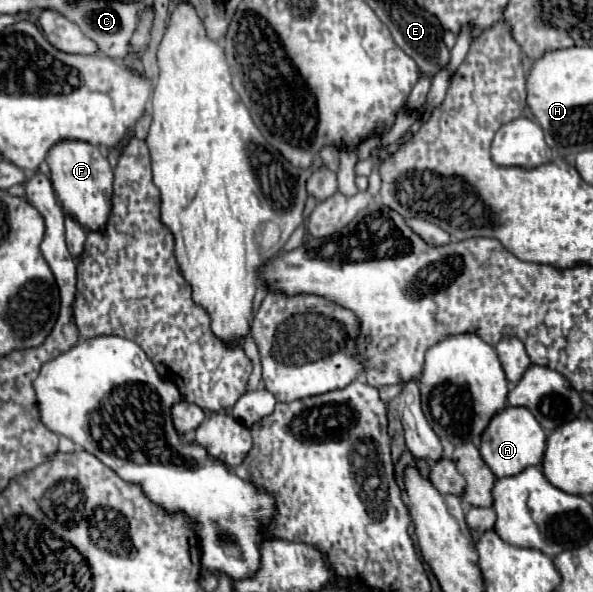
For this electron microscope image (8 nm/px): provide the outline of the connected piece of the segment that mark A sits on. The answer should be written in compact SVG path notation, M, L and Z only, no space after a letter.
M507 407L501 413L497 413L489 427L485 429L481 437L481 453L483 461L487 461L487 467L495 473L495 477L511 477L521 473L523 469L531 465L539 465L545 455L545 431L533 417L529 409L519 409L519 407Z

